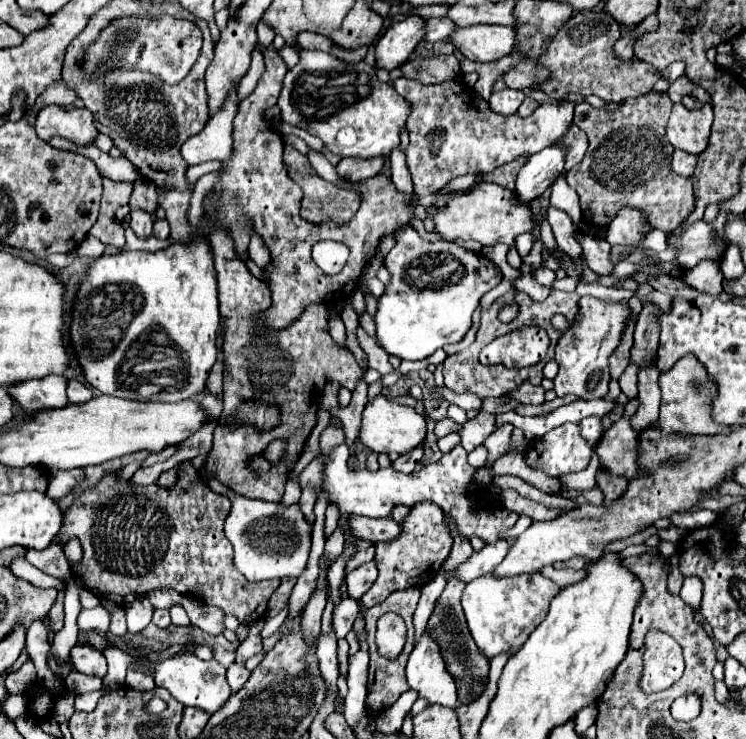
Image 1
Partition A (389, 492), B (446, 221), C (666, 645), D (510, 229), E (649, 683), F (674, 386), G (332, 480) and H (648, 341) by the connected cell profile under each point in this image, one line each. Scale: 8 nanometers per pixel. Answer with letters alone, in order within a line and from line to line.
A G
B D
C E
F
H

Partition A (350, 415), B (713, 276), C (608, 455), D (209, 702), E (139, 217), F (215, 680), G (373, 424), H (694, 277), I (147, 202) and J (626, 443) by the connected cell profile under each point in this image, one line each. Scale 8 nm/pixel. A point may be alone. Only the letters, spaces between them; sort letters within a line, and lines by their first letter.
A
B H
C J
D F
E
G
I

